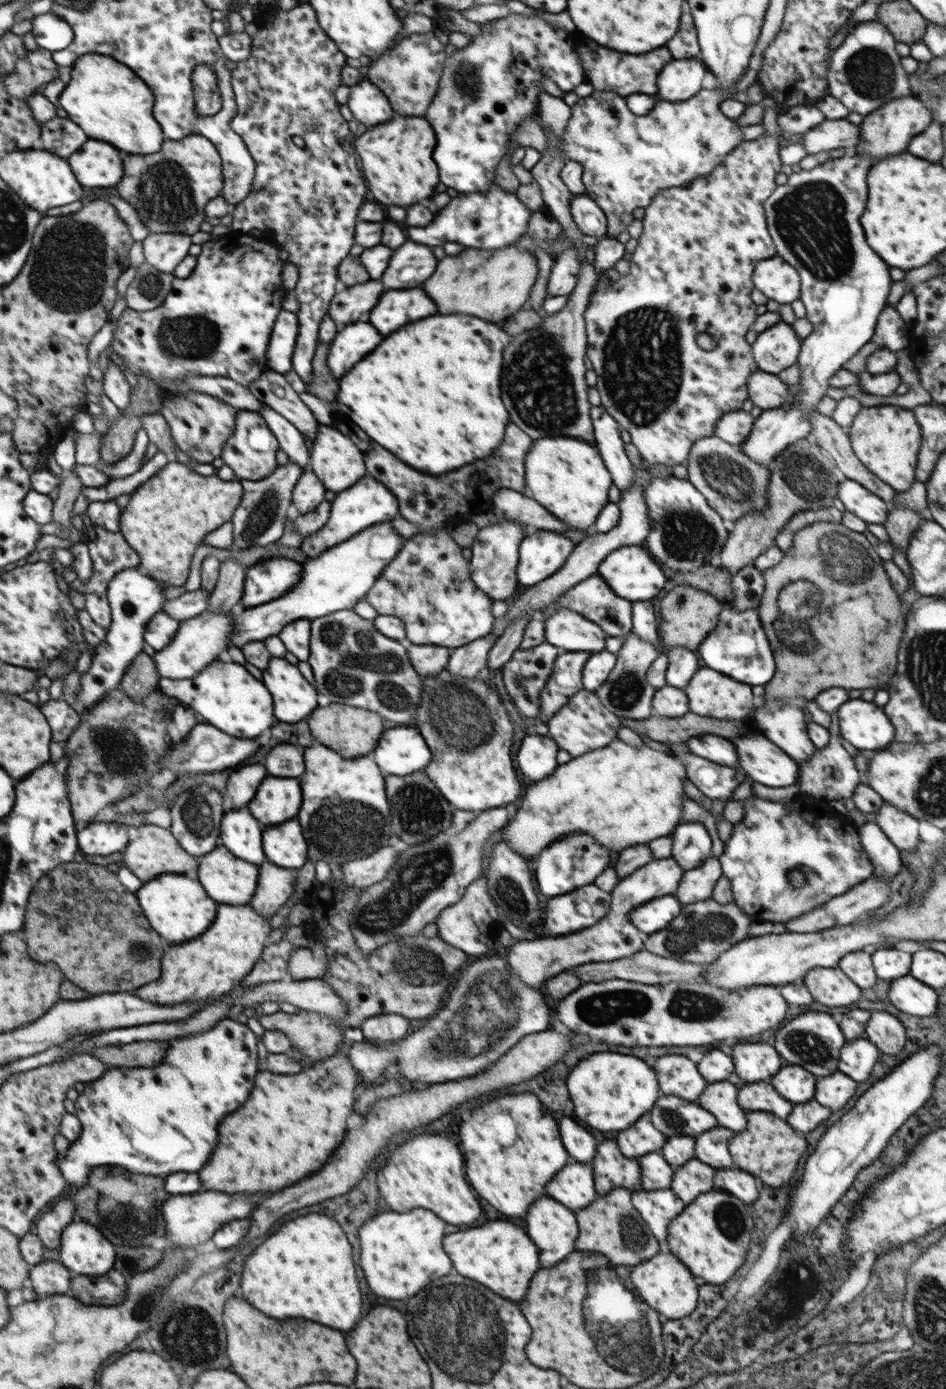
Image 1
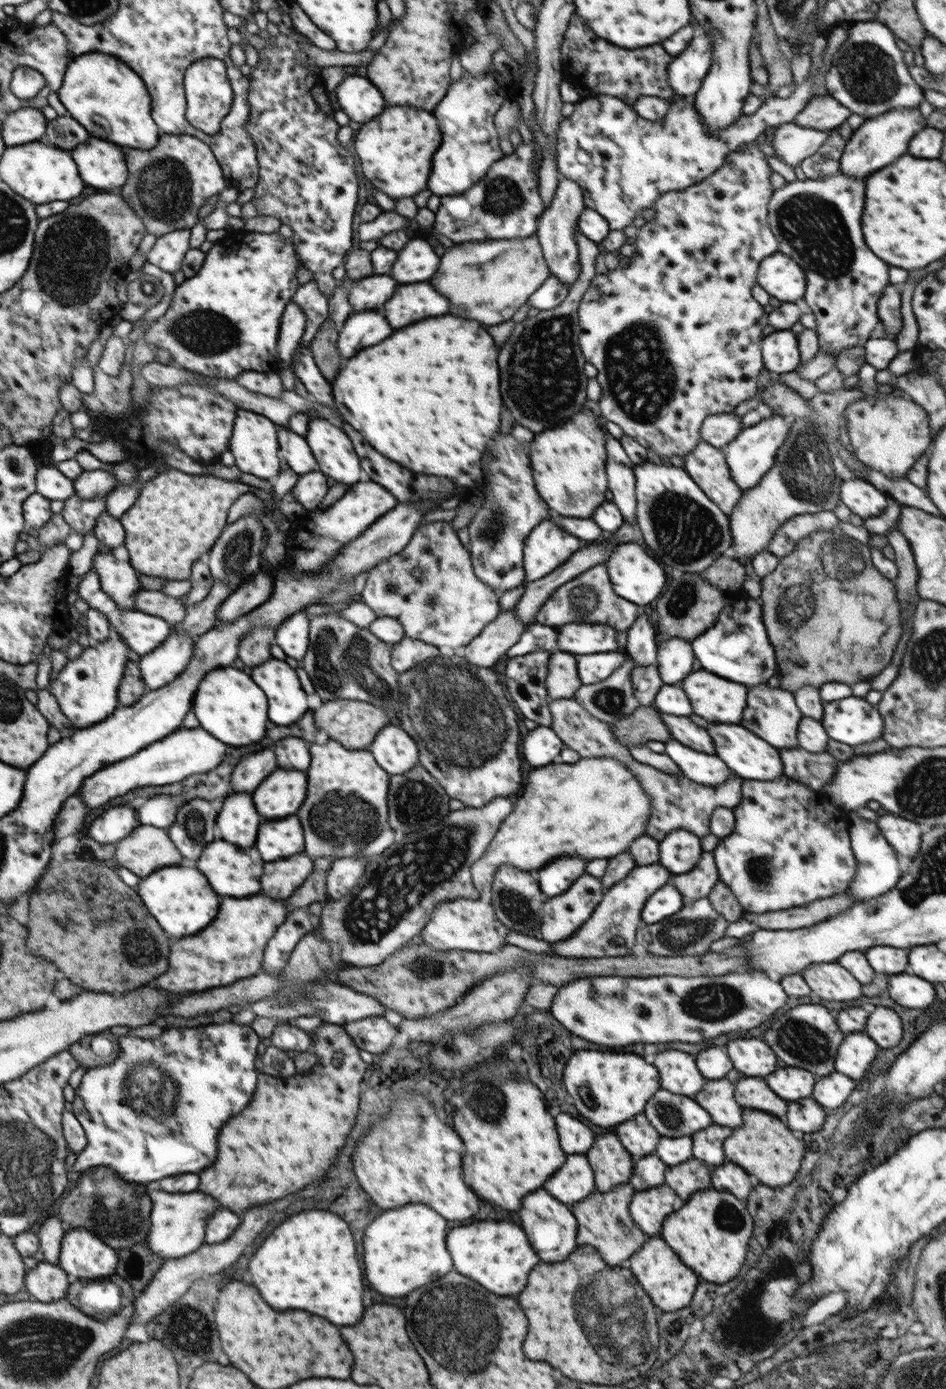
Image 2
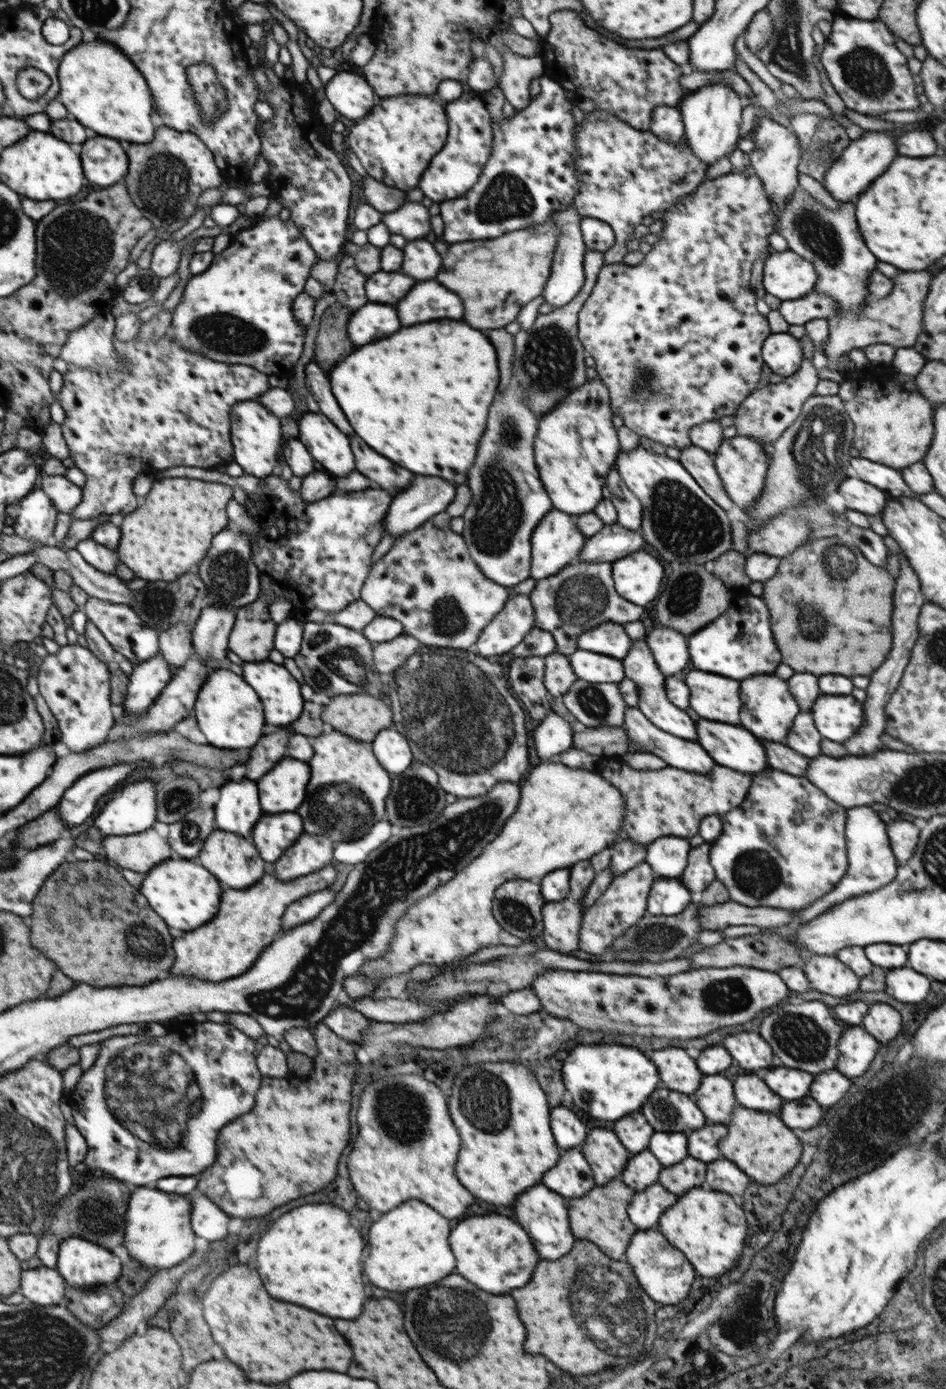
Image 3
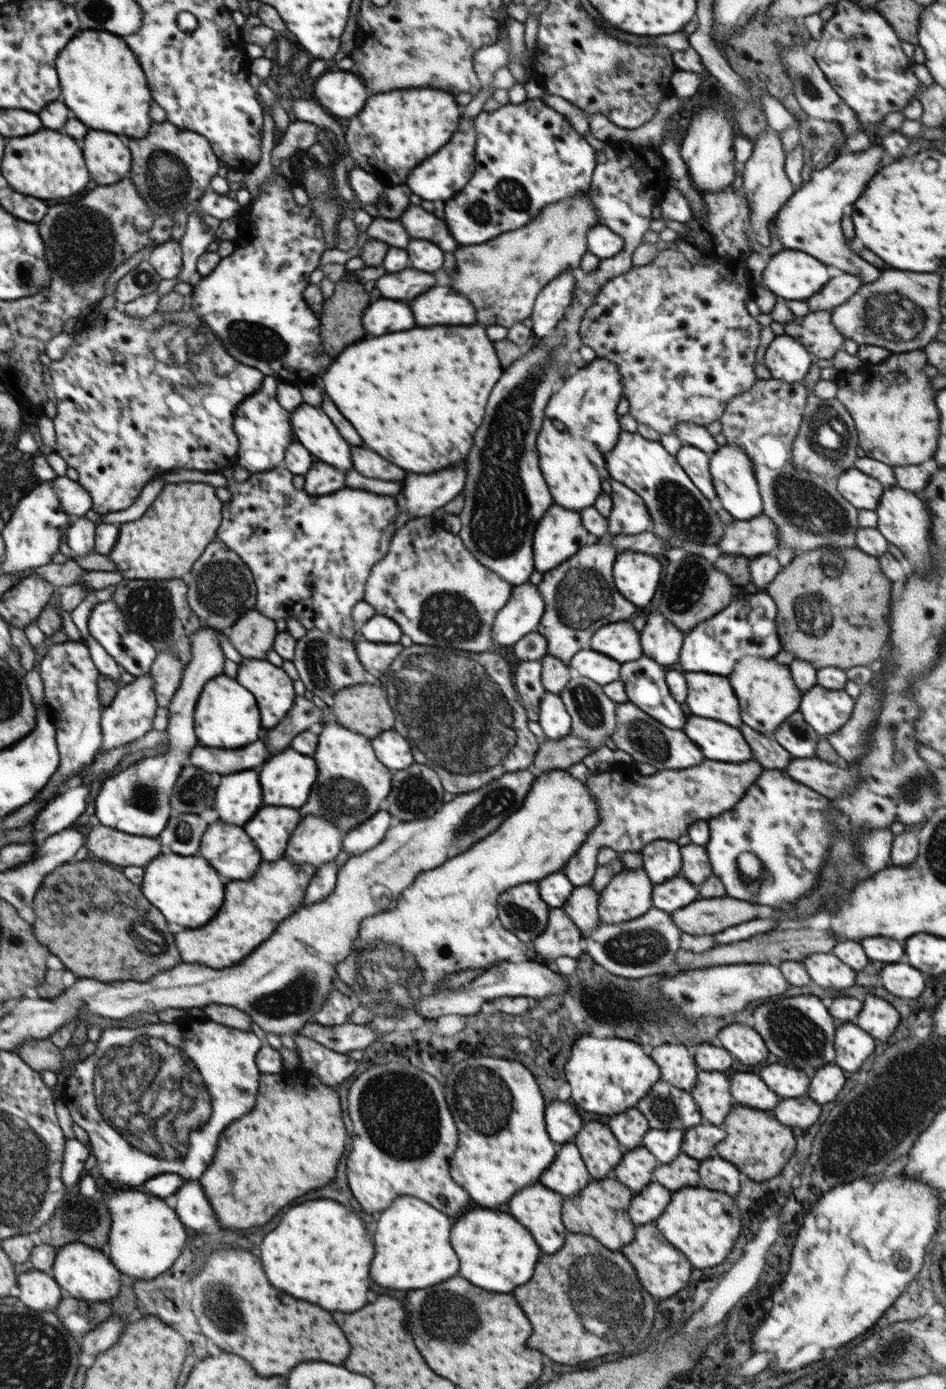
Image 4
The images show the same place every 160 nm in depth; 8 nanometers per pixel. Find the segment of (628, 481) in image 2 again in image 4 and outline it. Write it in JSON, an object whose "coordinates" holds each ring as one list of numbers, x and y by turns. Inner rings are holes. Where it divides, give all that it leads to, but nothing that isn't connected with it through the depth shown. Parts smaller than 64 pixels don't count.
{"coordinates":[[610,478,609,482,613,500,611,515,607,518,609,536,618,536,618,534,634,536,652,531,654,523,643,498,617,480]]}

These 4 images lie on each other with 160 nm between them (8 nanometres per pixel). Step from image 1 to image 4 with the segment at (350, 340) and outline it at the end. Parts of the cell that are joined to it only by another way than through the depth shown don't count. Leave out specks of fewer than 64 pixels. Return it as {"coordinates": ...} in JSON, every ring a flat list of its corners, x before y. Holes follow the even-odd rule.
{"coordinates":[[373,296,372,300,363,306,364,312,361,316,362,326,366,328,366,332,370,336,382,336,382,334,390,334,390,332,414,328,414,314,412,314,412,310,410,310,408,304,394,302,394,300,378,300,378,302,374,302,374,298,376,296]]}

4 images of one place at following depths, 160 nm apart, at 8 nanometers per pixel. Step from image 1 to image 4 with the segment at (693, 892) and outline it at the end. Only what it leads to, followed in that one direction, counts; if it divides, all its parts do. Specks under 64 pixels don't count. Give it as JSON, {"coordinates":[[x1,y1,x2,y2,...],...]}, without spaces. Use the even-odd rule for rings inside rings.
{"coordinates":[[692,842,681,846,681,857,683,860,681,876,692,885,700,886,713,875,705,846,698,846]]}

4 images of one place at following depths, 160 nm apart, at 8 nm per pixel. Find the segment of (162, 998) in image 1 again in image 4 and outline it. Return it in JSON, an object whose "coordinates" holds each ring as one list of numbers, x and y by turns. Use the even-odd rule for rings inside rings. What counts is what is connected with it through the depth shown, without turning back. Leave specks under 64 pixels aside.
{"coordinates":[[284,856,272,862,263,860,260,868,258,868,258,872,256,872,256,876,252,876,246,882,228,882,226,884,224,904,222,904,220,912,216,914,216,918,210,924,176,934,176,946,180,950,182,962,188,964,197,962,210,968,226,968,239,963,256,949,258,945,262,945,270,938,283,920,286,920,302,906,304,896,306,896,306,888,312,881,316,868,310,864,295,864,295,862]]}

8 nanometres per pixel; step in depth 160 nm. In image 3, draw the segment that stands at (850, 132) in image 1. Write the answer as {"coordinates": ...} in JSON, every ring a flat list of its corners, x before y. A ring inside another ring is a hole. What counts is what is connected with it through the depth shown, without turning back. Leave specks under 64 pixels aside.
{"coordinates":[[770,117,758,119,756,128,759,133,754,134,756,148,749,154,750,166,762,179,762,188,764,188,764,194,767,195,769,201,771,203,775,201,780,207,794,194,794,191,799,186,798,165,803,154,801,144,795,131,790,126,780,125]]}

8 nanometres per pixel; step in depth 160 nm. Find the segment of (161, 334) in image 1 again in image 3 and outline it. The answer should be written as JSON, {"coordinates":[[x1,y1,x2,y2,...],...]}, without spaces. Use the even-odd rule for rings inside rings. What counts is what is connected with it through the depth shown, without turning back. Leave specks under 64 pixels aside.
{"coordinates":[[278,215,270,218,258,218,256,219,256,225,252,225,245,230,238,231,232,235,232,242,224,249,224,252,220,252,214,255,214,260,210,263,208,270,202,271,198,276,193,275,192,278,186,283,184,292,180,302,171,312,172,320,169,328,169,335,174,336,173,340,188,350,193,350,198,354,203,354,216,362,225,362,226,364,244,364,251,366,260,372,267,375,276,375,283,379,287,379,296,368,296,362,302,354,302,348,304,346,304,335,306,328,303,328,301,324,296,320,294,313,292,312,293,300,300,293,303,292,306,281,310,277,310,271,313,264,317,263,317,256,314,249,310,246,310,243,303,236,301,230,290,220,282,221]]}

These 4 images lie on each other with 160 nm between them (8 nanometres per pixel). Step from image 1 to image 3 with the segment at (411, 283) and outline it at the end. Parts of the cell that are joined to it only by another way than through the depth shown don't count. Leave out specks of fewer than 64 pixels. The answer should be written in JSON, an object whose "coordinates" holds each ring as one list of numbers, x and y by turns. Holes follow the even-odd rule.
{"coordinates":[[414,240,408,242,402,262,402,272,416,278,416,280,430,280,434,278,442,268,442,258,434,250,434,246,426,240]]}

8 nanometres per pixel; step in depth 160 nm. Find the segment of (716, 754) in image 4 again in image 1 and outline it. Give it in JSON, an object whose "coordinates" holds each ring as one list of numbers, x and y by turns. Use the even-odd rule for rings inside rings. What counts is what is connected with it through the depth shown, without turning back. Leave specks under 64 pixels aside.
{"coordinates":[[760,732,741,734,730,740,738,750,741,771,752,780,772,788,798,784,799,763]]}

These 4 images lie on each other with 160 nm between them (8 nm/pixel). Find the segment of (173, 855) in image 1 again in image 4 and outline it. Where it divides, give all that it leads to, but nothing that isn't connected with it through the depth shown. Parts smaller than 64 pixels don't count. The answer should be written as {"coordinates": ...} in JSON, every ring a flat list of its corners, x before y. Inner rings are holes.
{"coordinates":[[94,822,88,834,86,848,108,864,146,866,163,851,157,837,134,836]]}

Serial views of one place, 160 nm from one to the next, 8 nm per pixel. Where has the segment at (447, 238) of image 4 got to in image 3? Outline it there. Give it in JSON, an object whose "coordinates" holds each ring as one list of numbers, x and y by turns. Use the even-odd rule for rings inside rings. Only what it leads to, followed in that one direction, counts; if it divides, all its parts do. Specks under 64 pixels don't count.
{"coordinates":[[404,204,396,212,383,213,381,221,391,234,416,240,430,234,430,214,422,204]]}

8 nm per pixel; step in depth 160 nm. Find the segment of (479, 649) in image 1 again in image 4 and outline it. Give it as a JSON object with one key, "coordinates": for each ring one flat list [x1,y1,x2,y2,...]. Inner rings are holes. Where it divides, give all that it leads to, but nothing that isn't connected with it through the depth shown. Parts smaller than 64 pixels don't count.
{"coordinates":[[532,583,513,587,504,608,496,614,492,638,494,644,513,646,527,634,537,630,545,604,540,591]]}

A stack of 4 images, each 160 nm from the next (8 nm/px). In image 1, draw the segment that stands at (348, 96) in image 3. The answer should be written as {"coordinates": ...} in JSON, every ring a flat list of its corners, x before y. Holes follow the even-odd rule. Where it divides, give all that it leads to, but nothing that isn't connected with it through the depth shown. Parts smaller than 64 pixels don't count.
{"coordinates":[[363,78,356,85,351,87,351,93,346,103,356,120,359,120,362,128,368,128,368,126,376,126,376,124,384,124,392,120,394,116,394,110,391,107,388,97,375,85]]}

